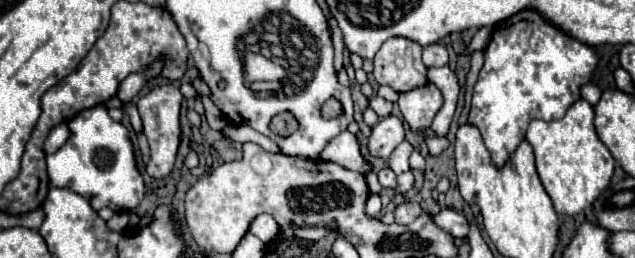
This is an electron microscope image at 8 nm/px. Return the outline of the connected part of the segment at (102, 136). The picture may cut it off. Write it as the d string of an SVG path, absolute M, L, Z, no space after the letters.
M105 105L81 111L71 123L71 137L57 151L47 155L51 187L67 187L83 195L95 211L111 207L113 211L133 211L143 199L143 175L137 169L129 131L113 121Z

